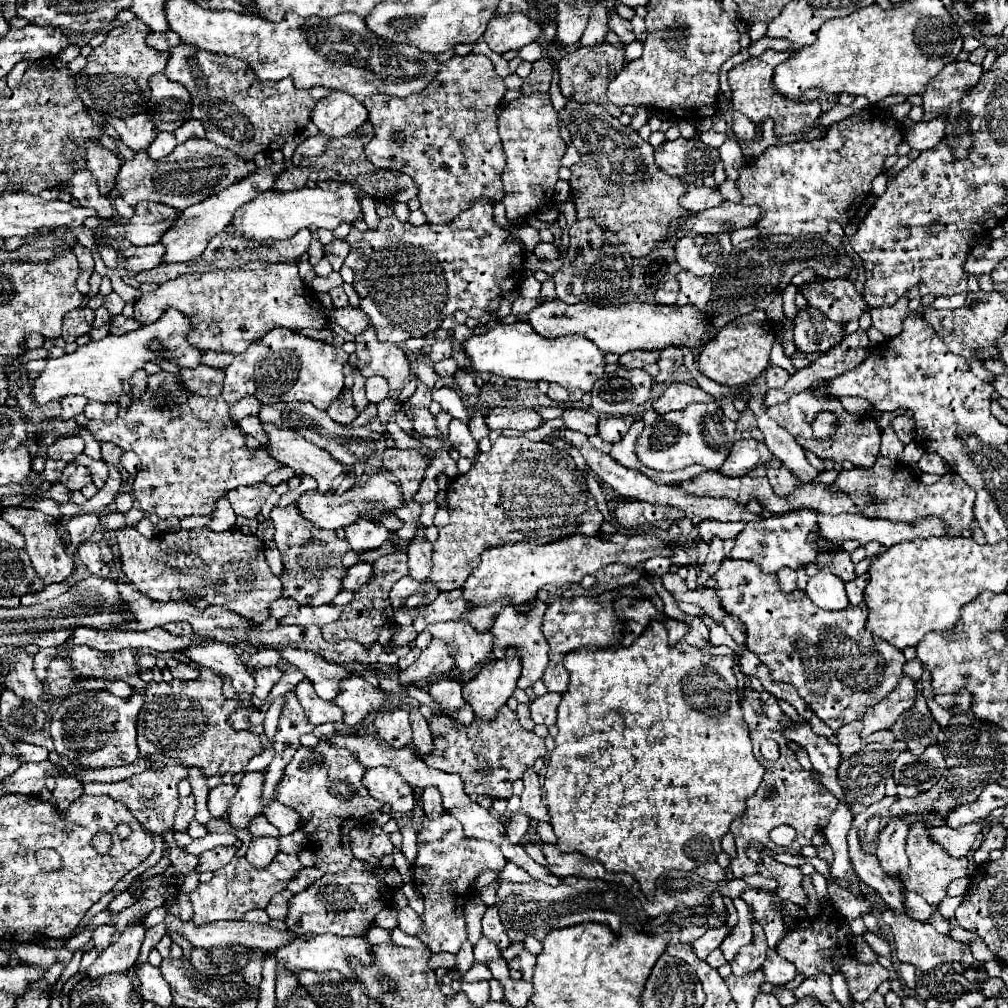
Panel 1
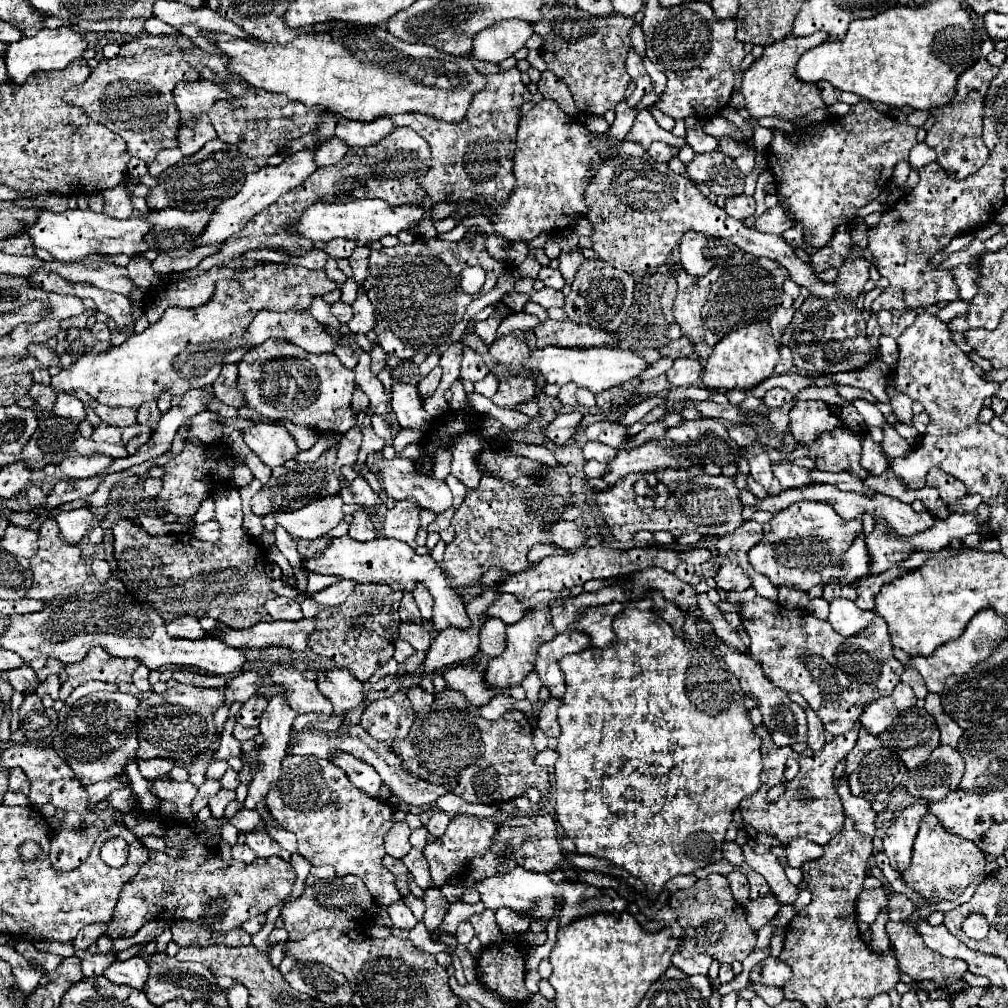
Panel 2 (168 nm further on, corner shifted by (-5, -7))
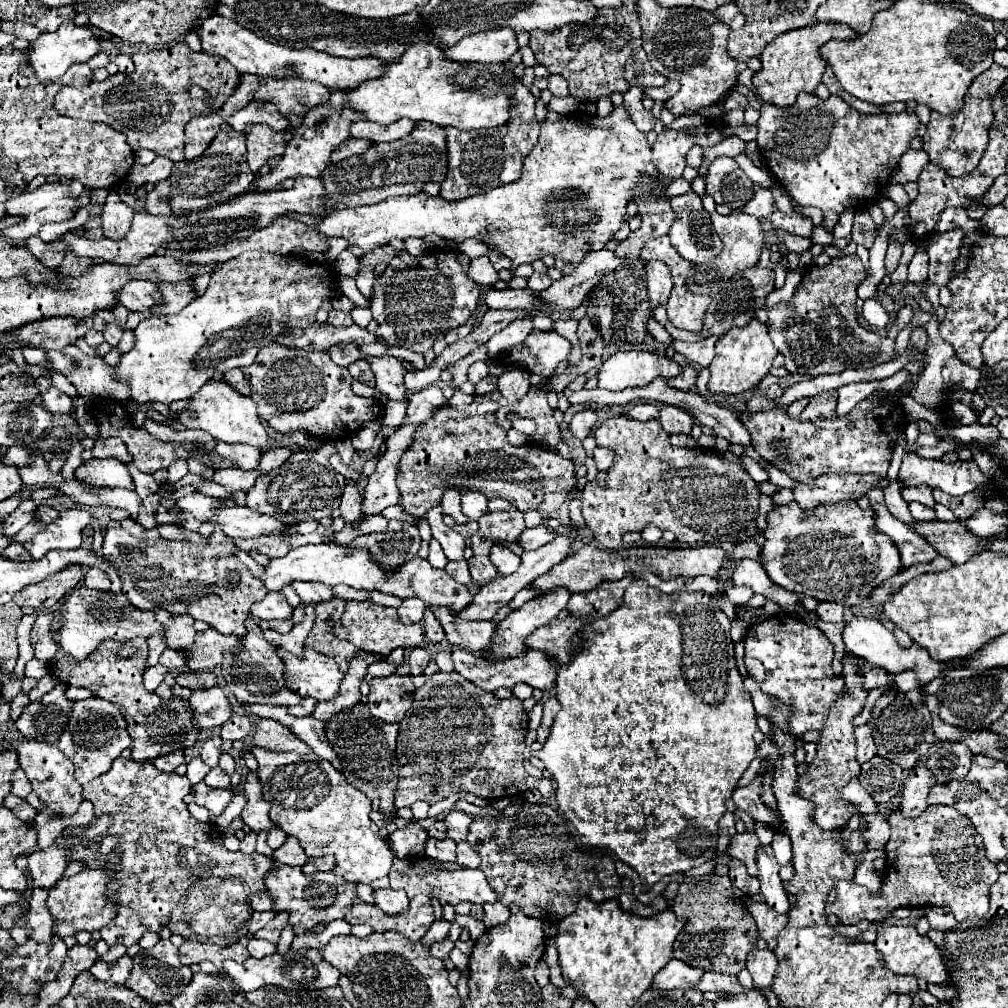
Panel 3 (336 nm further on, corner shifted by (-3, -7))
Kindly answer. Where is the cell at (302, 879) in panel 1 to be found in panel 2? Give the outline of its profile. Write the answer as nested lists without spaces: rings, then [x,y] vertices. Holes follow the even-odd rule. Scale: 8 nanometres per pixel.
[[[313,867],[310,871],[310,877],[308,877],[308,885],[314,883],[316,879],[332,879],[335,877],[334,867]]]

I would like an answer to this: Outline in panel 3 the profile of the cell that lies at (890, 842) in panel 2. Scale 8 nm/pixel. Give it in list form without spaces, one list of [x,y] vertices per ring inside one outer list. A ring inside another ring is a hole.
[[[924,761],[916,763],[916,767],[910,771],[910,775],[904,779],[904,791],[902,791],[902,811],[908,817],[918,817],[926,811],[928,803],[928,791],[934,787],[936,779],[932,777],[932,771],[926,767]]]

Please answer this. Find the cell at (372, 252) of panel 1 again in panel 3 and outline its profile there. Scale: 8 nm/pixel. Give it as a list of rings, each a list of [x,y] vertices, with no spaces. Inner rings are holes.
[[[434,249],[424,257],[414,257],[408,255],[406,251],[400,251],[398,259],[394,259],[386,267],[384,275],[372,287],[374,295],[370,311],[374,315],[374,321],[378,323],[376,337],[380,337],[392,347],[406,347],[416,353],[426,353],[434,345],[434,341],[442,339],[450,329],[464,325],[480,303],[480,287],[468,279],[468,265],[470,265],[468,255],[458,251]]]

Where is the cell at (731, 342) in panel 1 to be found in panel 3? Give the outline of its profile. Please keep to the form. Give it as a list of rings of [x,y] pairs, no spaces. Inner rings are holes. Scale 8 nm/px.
[[[752,319],[746,327],[732,327],[728,333],[724,333],[716,341],[716,357],[710,363],[712,377],[708,383],[708,391],[738,395],[738,393],[754,389],[768,375],[772,367],[772,359],[776,355],[778,351],[768,335],[768,327],[760,323],[758,319]]]

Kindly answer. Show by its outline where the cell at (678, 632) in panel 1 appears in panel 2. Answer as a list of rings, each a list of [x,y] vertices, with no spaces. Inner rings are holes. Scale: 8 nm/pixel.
[[[618,601],[604,605],[600,609],[588,609],[570,627],[578,627],[580,631],[586,631],[592,637],[592,647],[608,647],[618,639],[612,629],[612,623],[614,623],[616,615],[622,613],[622,609],[624,609],[624,605]]]

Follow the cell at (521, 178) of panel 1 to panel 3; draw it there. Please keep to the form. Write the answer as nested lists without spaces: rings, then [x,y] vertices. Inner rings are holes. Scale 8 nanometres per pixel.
[[[618,105],[608,117],[570,113],[560,115],[548,111],[546,121],[540,125],[540,139],[532,149],[532,155],[524,159],[522,175],[518,181],[496,187],[484,195],[474,195],[460,201],[446,201],[442,197],[430,197],[424,191],[412,197],[390,197],[376,205],[364,205],[354,209],[338,209],[330,217],[322,219],[320,231],[326,237],[344,237],[348,251],[356,257],[368,255],[372,249],[386,245],[390,239],[426,237],[430,233],[462,243],[464,239],[480,239],[484,245],[494,247],[498,253],[512,259],[512,265],[534,263],[544,255],[560,257],[568,265],[578,265],[586,253],[606,249],[606,243],[614,239],[614,233],[628,221],[628,203],[634,199],[634,187],[642,183],[642,175],[658,179],[658,169],[652,163],[650,145],[646,135],[640,133],[634,121],[628,117],[626,107]]]

